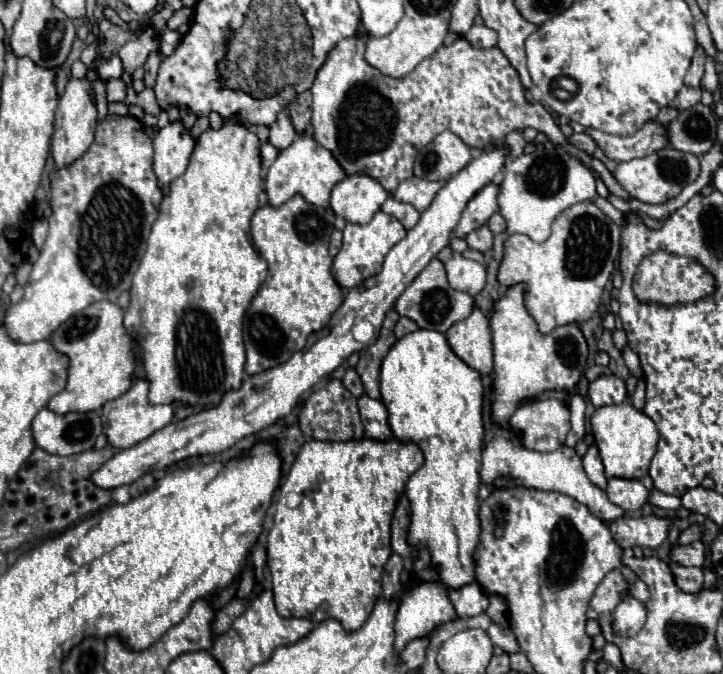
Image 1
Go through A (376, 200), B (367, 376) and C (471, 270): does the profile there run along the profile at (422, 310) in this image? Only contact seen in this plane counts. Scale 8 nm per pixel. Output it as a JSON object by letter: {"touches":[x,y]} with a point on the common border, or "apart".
{"A":"apart","B":{"touches":[396,312]},"C":{"touches":[454,288]}}

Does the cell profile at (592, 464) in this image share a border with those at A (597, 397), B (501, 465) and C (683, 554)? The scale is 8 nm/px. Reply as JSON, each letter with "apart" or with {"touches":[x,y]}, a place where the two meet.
{"A":"apart","B":{"touches":[589,478]},"C":"apart"}

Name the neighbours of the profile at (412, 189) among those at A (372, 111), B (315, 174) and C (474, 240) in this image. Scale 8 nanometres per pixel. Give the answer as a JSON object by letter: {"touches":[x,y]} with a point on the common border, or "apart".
{"A":{"touches":[400,182]},"B":"apart","C":"apart"}

